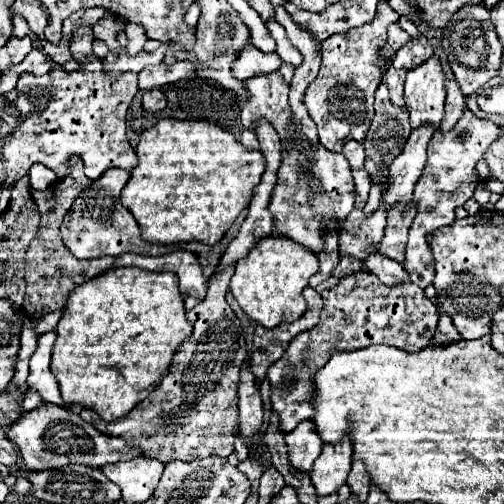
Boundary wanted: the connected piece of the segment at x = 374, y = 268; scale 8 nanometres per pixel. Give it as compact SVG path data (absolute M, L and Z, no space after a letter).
M380 253L368 255L368 257L364 259L364 267L366 267L366 271L378 275L380 281L382 281L384 285L390 285L390 287L396 285L396 283L406 283L406 281L410 281L408 275L406 275L406 271L404 271L404 267L402 267L400 263L396 263L394 259L388 259L388 257L380 255Z

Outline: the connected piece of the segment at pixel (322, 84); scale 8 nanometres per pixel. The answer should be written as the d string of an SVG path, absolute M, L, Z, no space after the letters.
M382 1L372 23L352 27L322 41L322 67L318 77L308 85L304 93L304 105L308 107L310 117L318 125L320 143L328 151L340 153L344 141L362 141L366 137L374 115L374 91L382 83L382 69L386 63L380 51L388 41L388 25L396 21L398 13L392 11L386 1Z

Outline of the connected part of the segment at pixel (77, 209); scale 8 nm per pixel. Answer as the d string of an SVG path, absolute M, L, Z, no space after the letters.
M114 167L112 171L104 171L100 179L92 181L88 191L82 191L68 215L64 217L62 241L78 259L96 259L102 255L120 255L120 253L138 253L138 255L164 255L172 251L170 245L152 245L140 237L140 229L132 213L120 203L120 191L128 183L130 171Z

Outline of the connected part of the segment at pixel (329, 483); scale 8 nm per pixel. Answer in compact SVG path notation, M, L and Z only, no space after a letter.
M342 439L336 445L324 445L320 457L314 463L312 469L312 483L316 487L316 493L320 497L336 493L344 483L350 473L350 461L352 457L352 441Z

